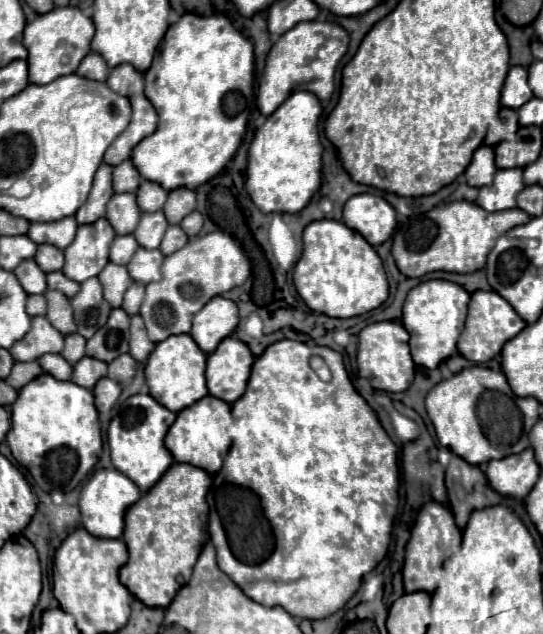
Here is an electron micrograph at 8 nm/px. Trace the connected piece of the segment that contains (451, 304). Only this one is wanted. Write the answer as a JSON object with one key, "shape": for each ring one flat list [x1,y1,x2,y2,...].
{"shape":[[443,279,423,281,407,293,403,305,403,325,411,335,409,345,411,345,413,361,417,365,435,369,441,361,457,353,455,345,465,325,467,303,469,303,469,293,461,285]]}

